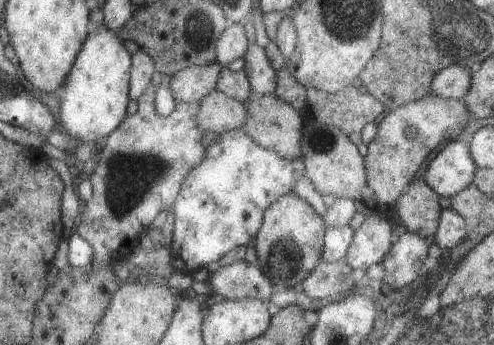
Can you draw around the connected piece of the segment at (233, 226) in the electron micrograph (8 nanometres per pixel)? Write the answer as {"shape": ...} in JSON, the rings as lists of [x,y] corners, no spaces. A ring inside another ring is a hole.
{"shape":[[[241,128],[220,133],[217,140],[205,148],[201,161],[185,176],[180,192],[168,209],[173,213],[173,239],[167,245],[170,265],[177,271],[192,275],[237,246],[248,246],[261,229],[266,207],[292,191],[294,183],[304,175],[304,168],[301,157],[287,159],[276,151],[265,149]]]}

